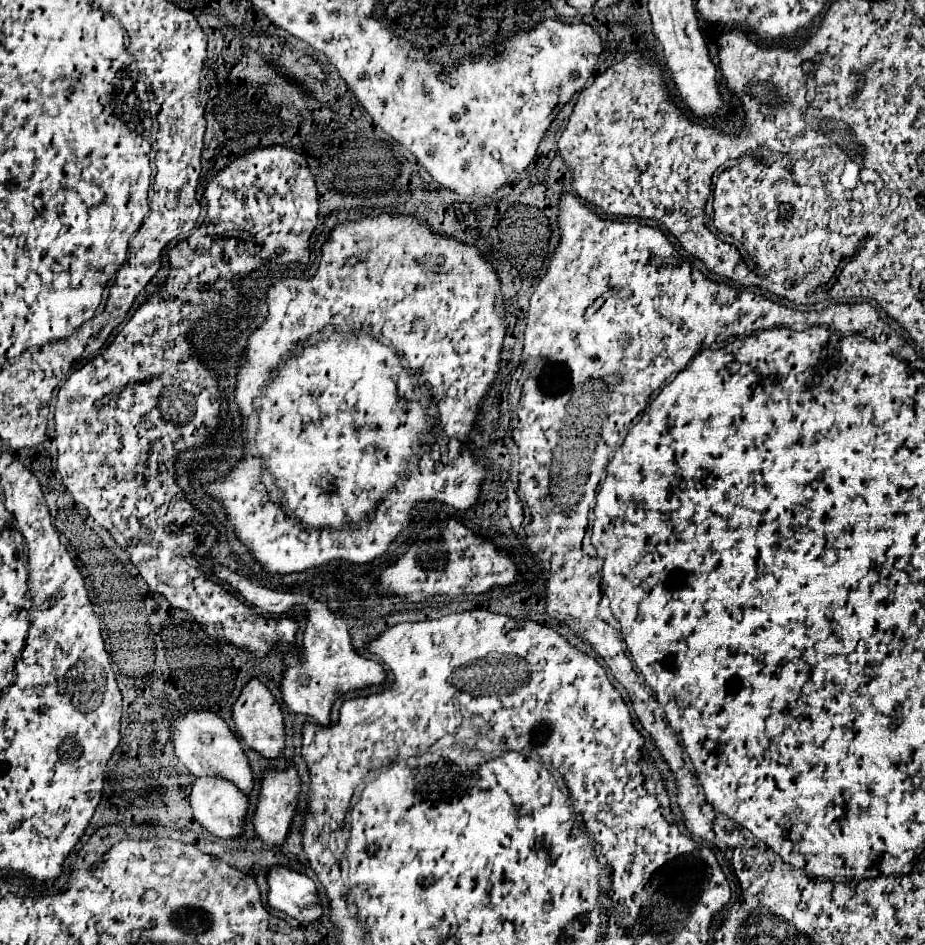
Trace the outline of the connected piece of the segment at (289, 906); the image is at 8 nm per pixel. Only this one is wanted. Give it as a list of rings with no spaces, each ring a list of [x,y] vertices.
[[[272,865],[266,881],[270,907],[280,909],[302,923],[312,923],[322,915],[314,881],[308,875],[286,865]]]

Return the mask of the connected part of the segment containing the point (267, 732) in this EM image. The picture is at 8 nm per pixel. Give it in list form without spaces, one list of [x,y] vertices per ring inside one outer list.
[[[252,677],[244,687],[242,693],[238,695],[236,703],[232,705],[232,721],[236,727],[238,737],[252,749],[256,749],[260,755],[274,759],[280,755],[282,747],[284,747],[284,723],[282,723],[282,713],[280,707],[276,703],[276,699],[272,697],[272,693],[268,691],[268,687],[258,679]]]

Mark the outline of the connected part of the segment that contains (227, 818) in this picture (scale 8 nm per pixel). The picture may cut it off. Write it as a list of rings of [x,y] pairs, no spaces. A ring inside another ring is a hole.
[[[214,775],[214,777],[196,777],[190,785],[190,805],[194,809],[194,817],[200,821],[204,829],[208,829],[212,835],[230,839],[242,833],[246,809],[248,809],[248,797],[234,787],[232,781]]]

